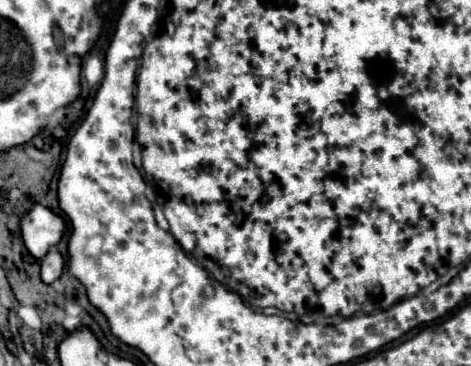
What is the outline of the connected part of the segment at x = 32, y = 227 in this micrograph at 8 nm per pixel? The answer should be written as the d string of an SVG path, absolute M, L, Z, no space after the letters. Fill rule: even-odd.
M35 204L21 220L23 242L31 256L37 260L41 260L51 248L61 242L65 230L65 220L41 204Z

